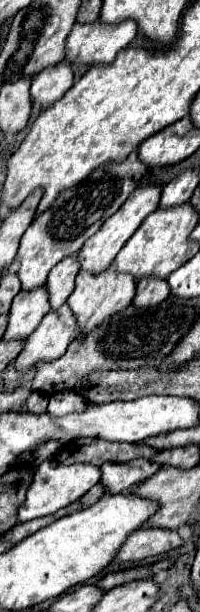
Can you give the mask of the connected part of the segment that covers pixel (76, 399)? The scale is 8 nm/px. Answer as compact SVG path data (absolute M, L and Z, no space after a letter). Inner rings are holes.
M65 391L65 393L57 393L49 399L47 411L51 413L51 417L65 417L75 411L85 411L89 405L91 403L85 397L73 393L73 391Z

